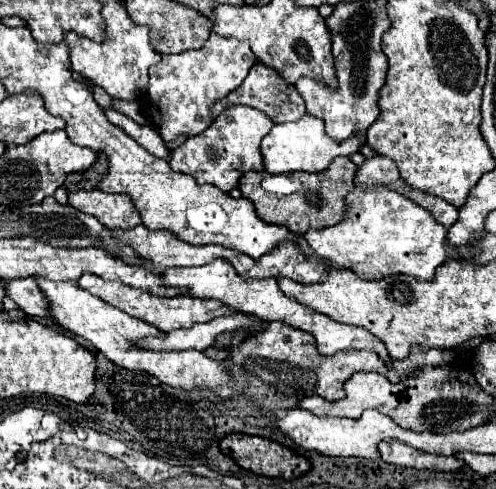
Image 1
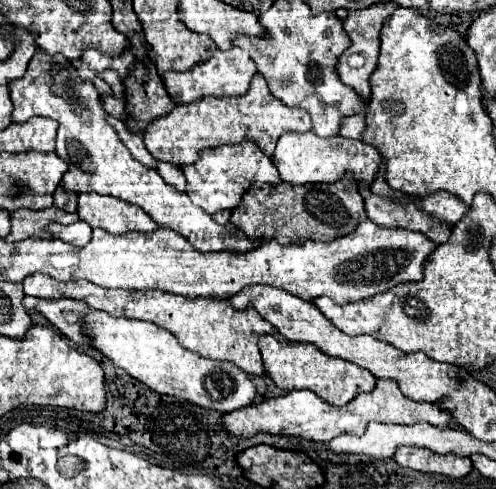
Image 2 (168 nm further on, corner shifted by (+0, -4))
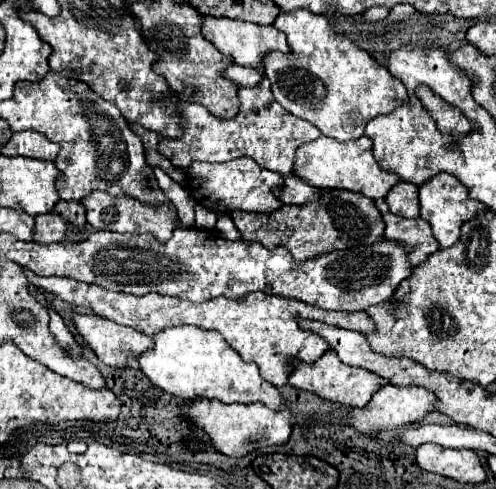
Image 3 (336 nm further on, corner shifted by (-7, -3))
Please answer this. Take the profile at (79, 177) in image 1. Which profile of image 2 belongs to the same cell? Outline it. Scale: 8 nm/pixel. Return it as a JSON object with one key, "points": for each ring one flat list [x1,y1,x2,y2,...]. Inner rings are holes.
{"points":[[57,188,55,190,55,206,57,208,63,208,67,212,74,213,77,211,77,199,78,194,75,192,69,192,63,190,63,188],[59,196,59,198,57,198]]}

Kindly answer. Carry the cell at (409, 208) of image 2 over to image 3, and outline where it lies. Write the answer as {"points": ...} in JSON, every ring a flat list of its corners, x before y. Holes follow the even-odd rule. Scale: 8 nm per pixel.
{"points":[[384,213,382,215,384,225,386,225,386,237,394,239,394,241,402,241,410,253,410,265,416,267,418,263,422,263,428,255,438,251,438,241,432,235,428,221,424,221,422,217,416,219,404,219,392,213]]}

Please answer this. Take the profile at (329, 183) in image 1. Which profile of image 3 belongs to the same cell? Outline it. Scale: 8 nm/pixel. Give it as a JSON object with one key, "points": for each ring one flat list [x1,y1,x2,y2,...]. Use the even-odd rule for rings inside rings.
{"points":[[346,189,322,191,306,205,282,205,272,213,234,211,232,221,242,235,242,241,258,241,264,247,286,247,296,261,328,253,332,249,346,249,356,245,372,245,384,235,384,223,378,207,362,193]]}

